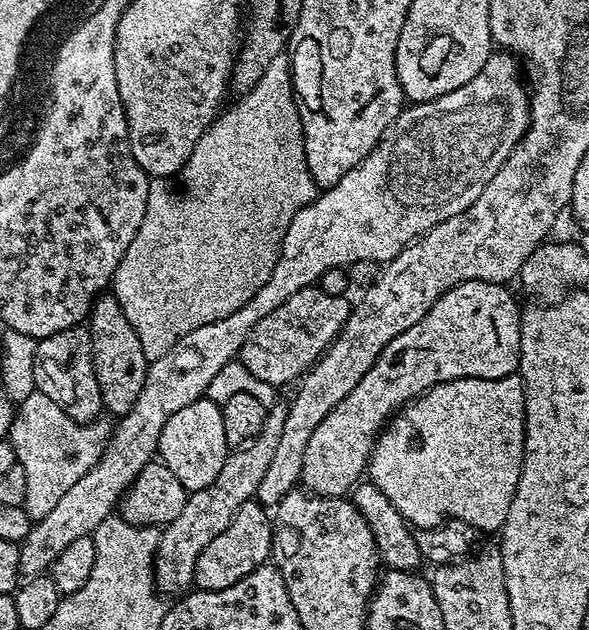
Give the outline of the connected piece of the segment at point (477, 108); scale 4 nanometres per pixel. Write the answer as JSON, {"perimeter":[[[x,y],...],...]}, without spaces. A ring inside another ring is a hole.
{"perimeter":[[[507,51],[493,52],[492,56],[486,59],[486,67],[482,67],[482,71],[478,71],[478,75],[474,75],[474,79],[470,79],[470,83],[458,87],[458,91],[450,91],[450,95],[439,95],[438,98],[430,99],[429,101],[418,101],[401,109],[398,119],[393,123],[391,129],[372,148],[370,155],[366,155],[366,159],[362,159],[362,163],[358,163],[353,169],[346,171],[346,175],[342,175],[342,179],[338,183],[334,183],[330,188],[313,197],[309,205],[302,207],[294,215],[294,219],[290,219],[290,227],[286,227],[286,235],[280,244],[280,254],[274,263],[274,271],[270,271],[270,279],[266,279],[266,283],[262,283],[262,287],[258,287],[258,291],[254,295],[250,295],[250,299],[246,299],[246,303],[242,303],[242,307],[238,307],[238,311],[234,311],[234,315],[226,315],[226,319],[218,319],[214,323],[194,327],[194,331],[190,331],[187,335],[182,335],[182,339],[178,339],[178,343],[174,343],[174,347],[170,347],[170,351],[166,351],[166,355],[149,361],[148,370],[146,371],[146,383],[142,383],[142,395],[138,395],[138,403],[134,403],[134,407],[130,412],[123,414],[117,420],[120,421],[117,425],[113,424],[111,426],[110,436],[107,445],[104,447],[103,455],[96,461],[90,471],[86,471],[86,475],[82,475],[82,479],[78,479],[78,483],[74,483],[74,487],[70,487],[70,491],[66,491],[62,495],[62,499],[58,499],[58,503],[54,503],[54,507],[50,507],[50,511],[45,512],[45,517],[41,521],[33,524],[31,531],[26,535],[26,539],[19,542],[21,578],[27,579],[47,574],[51,570],[54,559],[58,559],[58,555],[62,555],[62,551],[66,551],[66,547],[70,547],[70,543],[74,543],[77,539],[82,539],[83,537],[92,537],[96,532],[96,528],[107,517],[113,516],[124,490],[135,481],[142,471],[142,467],[146,467],[157,456],[159,436],[162,435],[162,429],[165,427],[166,421],[172,415],[181,411],[182,407],[189,406],[190,403],[194,403],[195,400],[203,398],[207,394],[214,375],[218,375],[218,371],[222,371],[222,367],[226,367],[226,363],[239,358],[244,340],[250,335],[250,331],[254,331],[254,327],[258,327],[258,323],[262,323],[262,319],[266,319],[266,315],[270,315],[270,311],[282,307],[282,303],[286,303],[286,299],[290,299],[290,295],[302,291],[308,285],[316,285],[327,269],[344,269],[349,267],[348,265],[358,264],[359,261],[380,261],[379,263],[392,261],[412,241],[419,239],[426,231],[438,227],[438,223],[442,223],[446,219],[466,211],[466,207],[470,207],[470,203],[474,203],[474,199],[478,199],[478,195],[482,195],[482,187],[486,187],[486,183],[490,183],[490,179],[494,179],[494,175],[498,175],[498,167],[502,167],[506,163],[506,159],[512,154],[516,144],[524,138],[524,132],[528,130],[532,119],[530,93],[526,88],[525,82],[524,85],[520,82],[520,69],[516,64],[518,64],[518,61],[513,54]]]}

